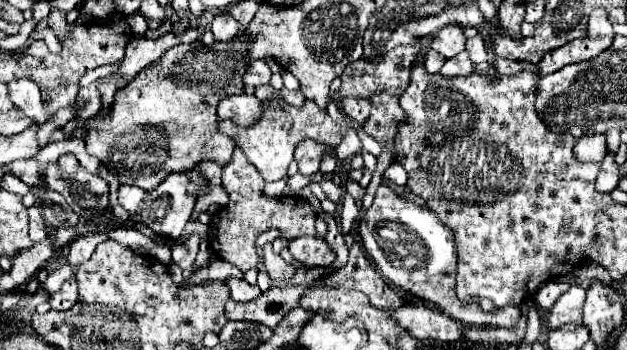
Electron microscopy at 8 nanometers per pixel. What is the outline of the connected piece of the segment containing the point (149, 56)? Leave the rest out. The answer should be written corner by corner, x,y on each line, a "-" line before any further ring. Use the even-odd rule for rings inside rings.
196,26
186,28
184,34
174,34
174,32
166,32
158,38
132,38
126,46
126,56
124,56
124,64
120,68
120,74
126,74
128,78
134,78
146,64
152,64
154,60
158,60
168,48
180,44
180,42
194,42
200,40
202,34

